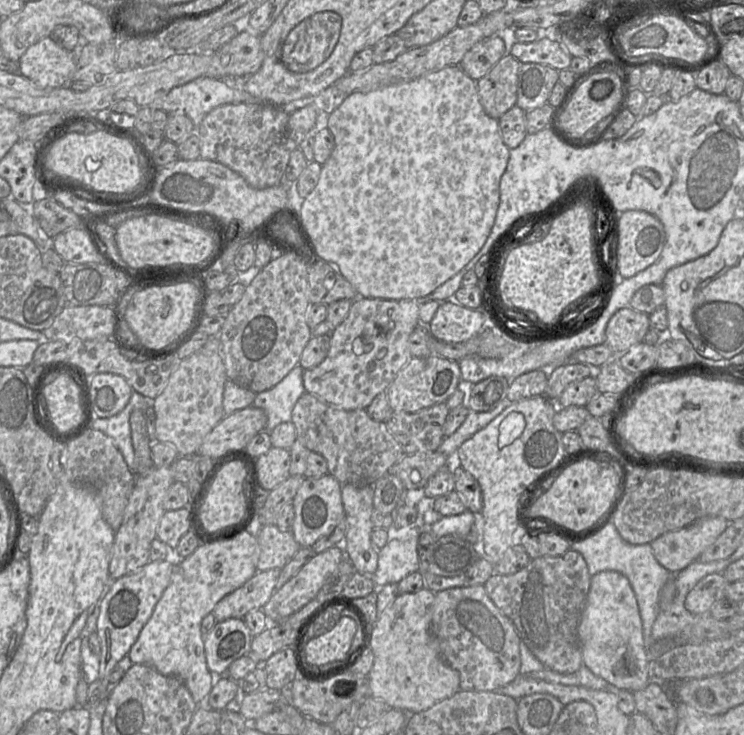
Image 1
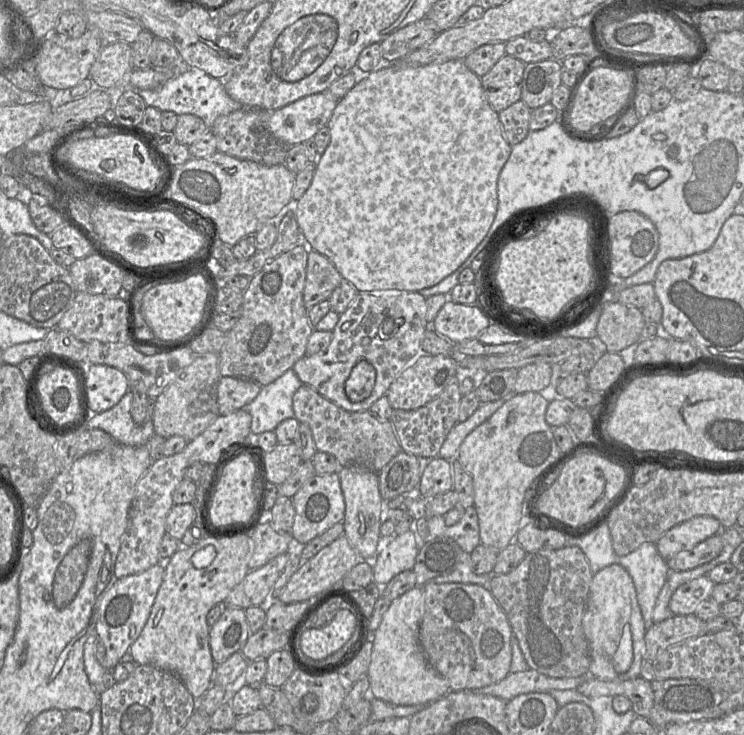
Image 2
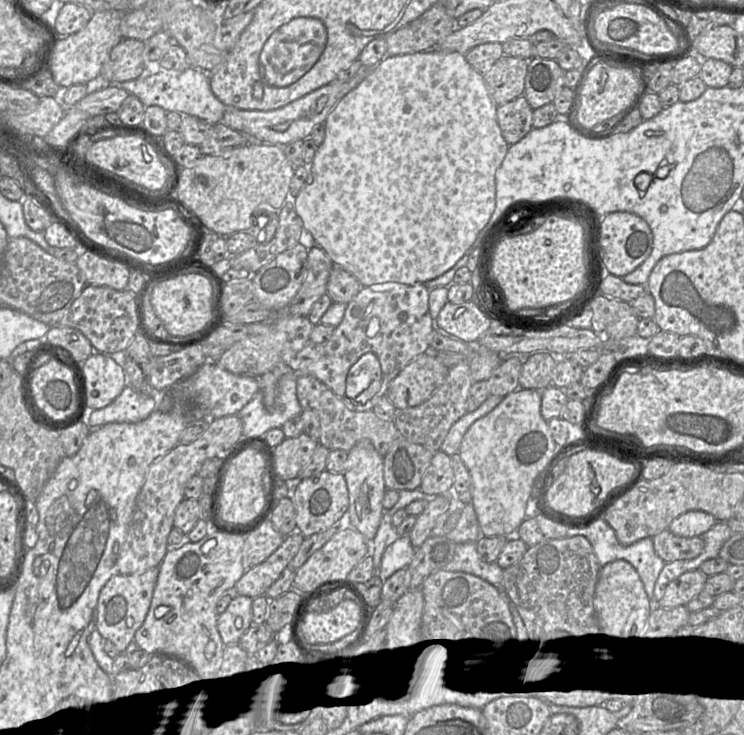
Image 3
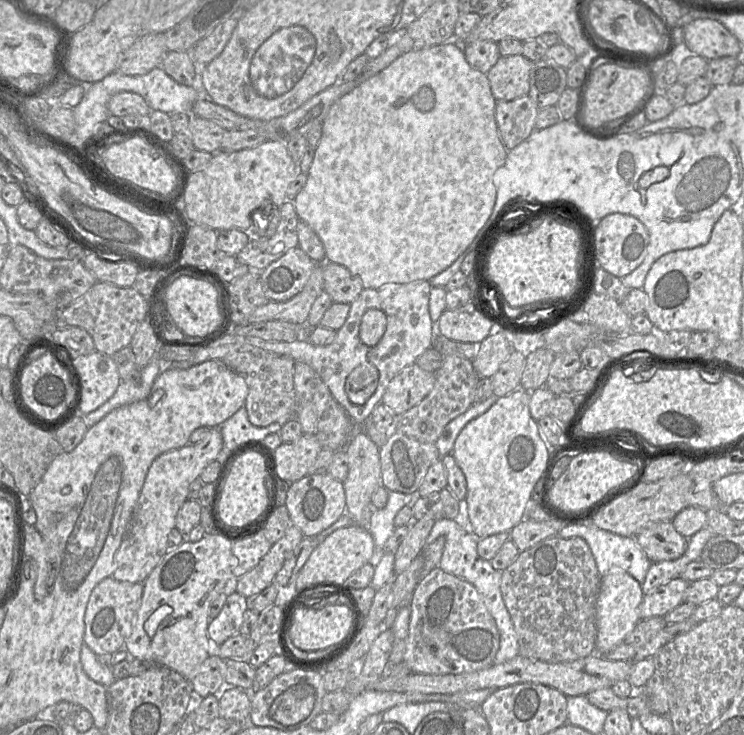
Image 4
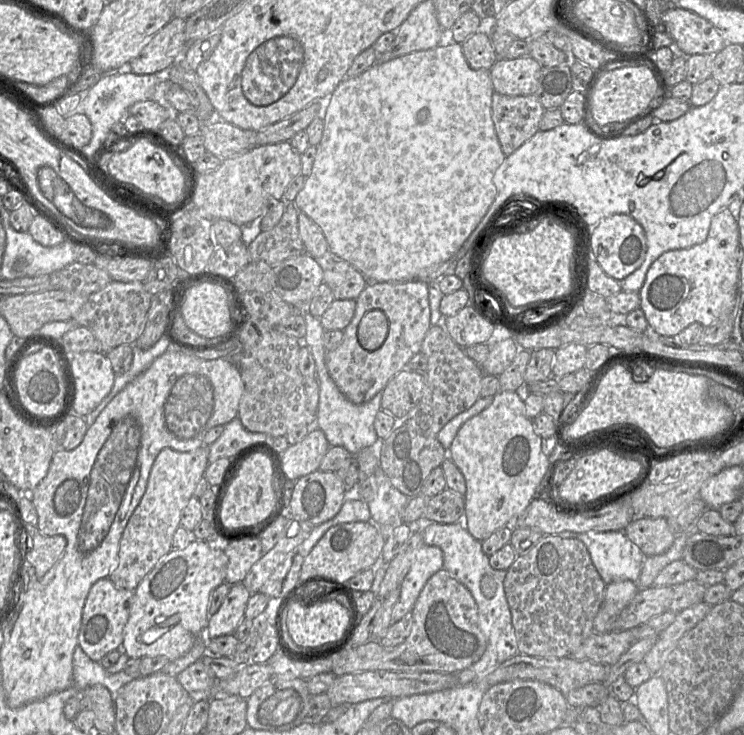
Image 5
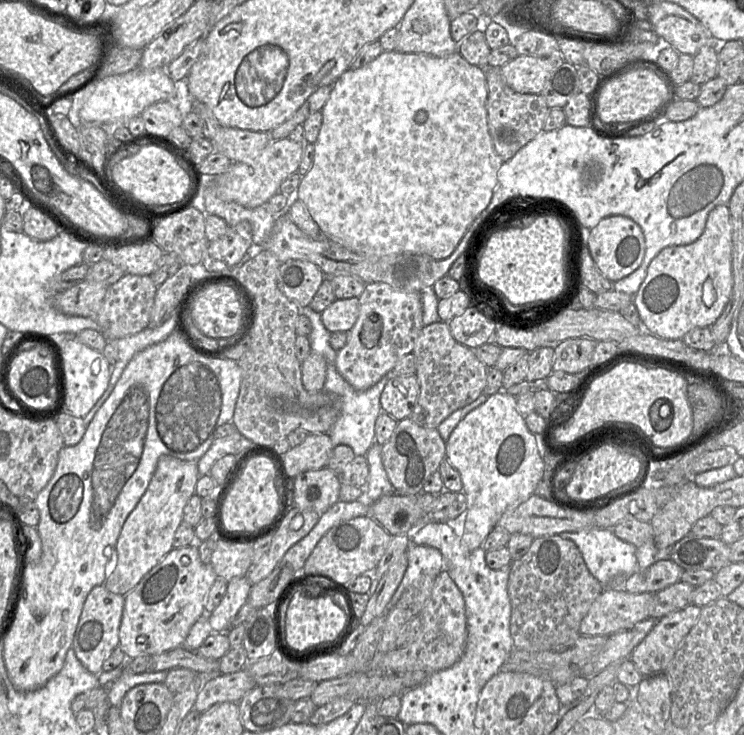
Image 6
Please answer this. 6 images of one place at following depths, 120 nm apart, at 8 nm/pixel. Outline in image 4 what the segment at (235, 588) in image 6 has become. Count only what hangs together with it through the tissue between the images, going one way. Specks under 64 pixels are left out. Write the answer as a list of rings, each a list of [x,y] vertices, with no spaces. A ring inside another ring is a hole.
[[[234,591],[227,596],[225,604],[217,617],[208,625],[208,636],[216,645],[240,634],[244,613],[249,609],[249,599]]]

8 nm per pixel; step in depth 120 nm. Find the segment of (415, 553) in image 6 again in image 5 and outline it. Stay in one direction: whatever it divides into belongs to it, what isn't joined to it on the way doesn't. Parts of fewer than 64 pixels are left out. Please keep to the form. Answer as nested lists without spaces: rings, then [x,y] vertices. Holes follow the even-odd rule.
[[[422,545],[400,585],[400,596],[392,610],[392,623],[409,615],[426,582],[443,567],[443,552],[437,546]]]

